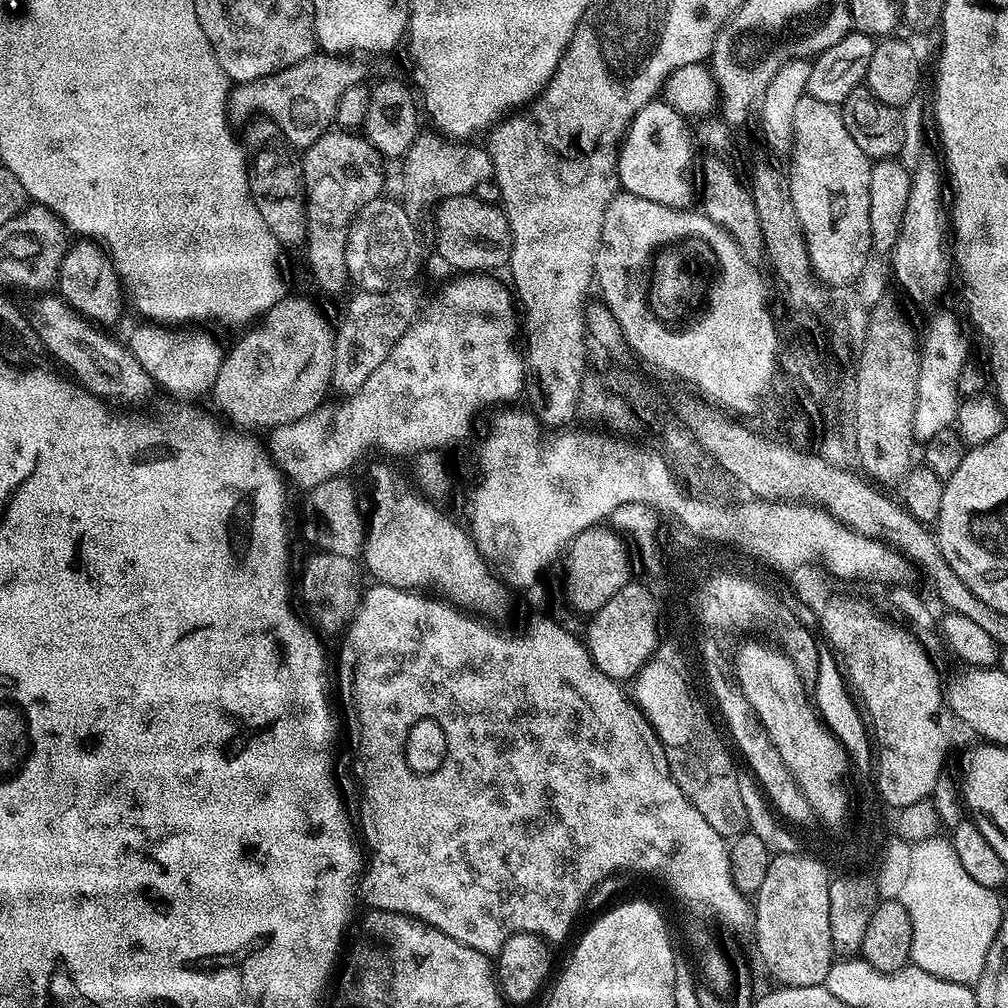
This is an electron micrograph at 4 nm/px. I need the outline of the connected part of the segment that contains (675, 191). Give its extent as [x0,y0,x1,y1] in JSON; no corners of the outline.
[616,102,694,208]

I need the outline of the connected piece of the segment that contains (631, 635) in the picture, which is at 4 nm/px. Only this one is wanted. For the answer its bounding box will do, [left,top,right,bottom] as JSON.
[586,582,657,682]

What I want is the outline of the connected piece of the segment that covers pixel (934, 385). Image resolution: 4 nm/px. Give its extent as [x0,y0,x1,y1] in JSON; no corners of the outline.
[916,312,969,441]

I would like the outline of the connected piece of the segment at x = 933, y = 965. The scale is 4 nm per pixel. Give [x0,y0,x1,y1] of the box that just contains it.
[876,837,1004,985]

